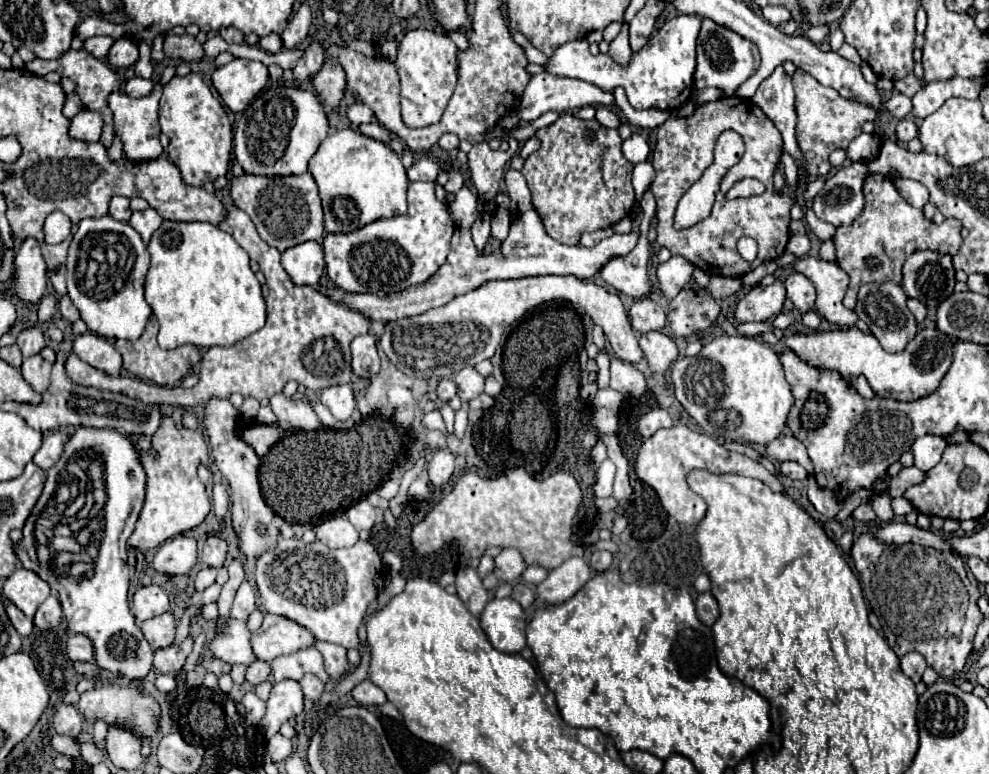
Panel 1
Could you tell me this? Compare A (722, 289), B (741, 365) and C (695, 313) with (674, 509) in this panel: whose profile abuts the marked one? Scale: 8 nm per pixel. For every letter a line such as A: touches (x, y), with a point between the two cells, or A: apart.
A: apart
B: touches (709, 435)
C: apart

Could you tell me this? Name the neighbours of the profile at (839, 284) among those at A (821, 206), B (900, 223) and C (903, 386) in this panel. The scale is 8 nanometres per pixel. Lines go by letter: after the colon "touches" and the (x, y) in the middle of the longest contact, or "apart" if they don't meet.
A: apart
B: touches (847, 287)
C: touches (846, 327)

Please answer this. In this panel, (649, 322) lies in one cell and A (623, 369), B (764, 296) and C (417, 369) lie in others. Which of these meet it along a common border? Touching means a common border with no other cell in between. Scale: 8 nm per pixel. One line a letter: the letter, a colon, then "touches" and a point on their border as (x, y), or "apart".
A: apart
B: apart
C: touches (631, 324)

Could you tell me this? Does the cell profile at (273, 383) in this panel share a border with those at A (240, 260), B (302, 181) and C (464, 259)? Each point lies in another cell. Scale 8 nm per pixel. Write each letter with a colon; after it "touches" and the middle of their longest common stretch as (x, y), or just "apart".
A: touches (249, 333)
B: touches (255, 226)
C: touches (346, 305)

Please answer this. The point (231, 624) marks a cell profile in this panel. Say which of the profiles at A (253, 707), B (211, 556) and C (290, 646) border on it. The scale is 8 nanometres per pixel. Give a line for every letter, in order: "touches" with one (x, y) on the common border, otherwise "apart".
A: apart
B: apart
C: touches (251, 647)

